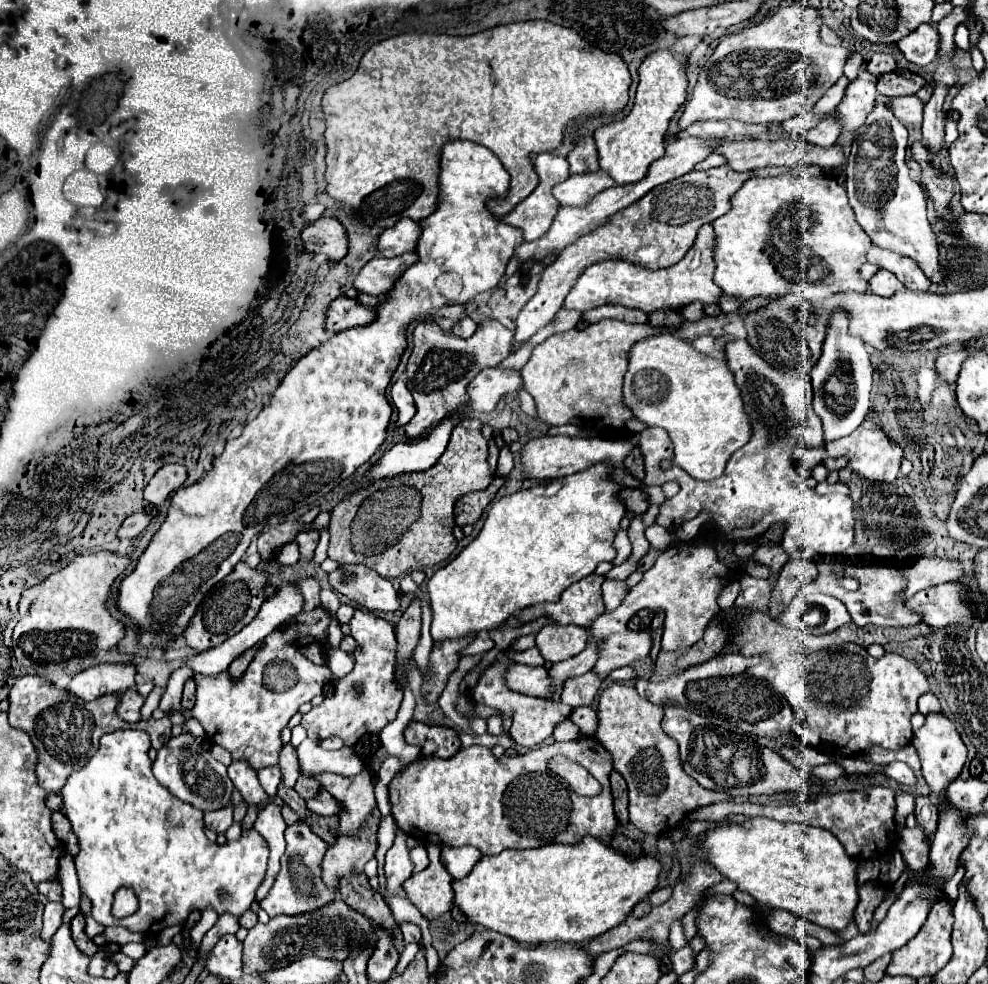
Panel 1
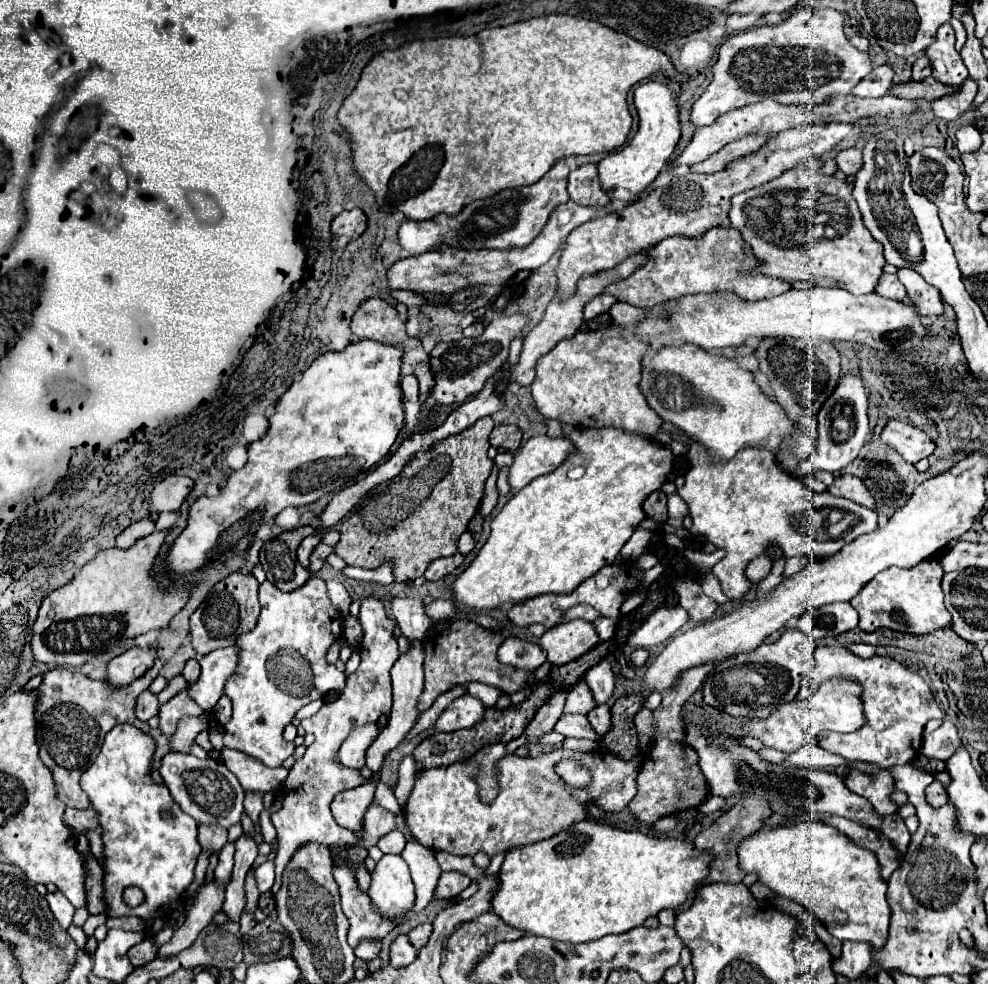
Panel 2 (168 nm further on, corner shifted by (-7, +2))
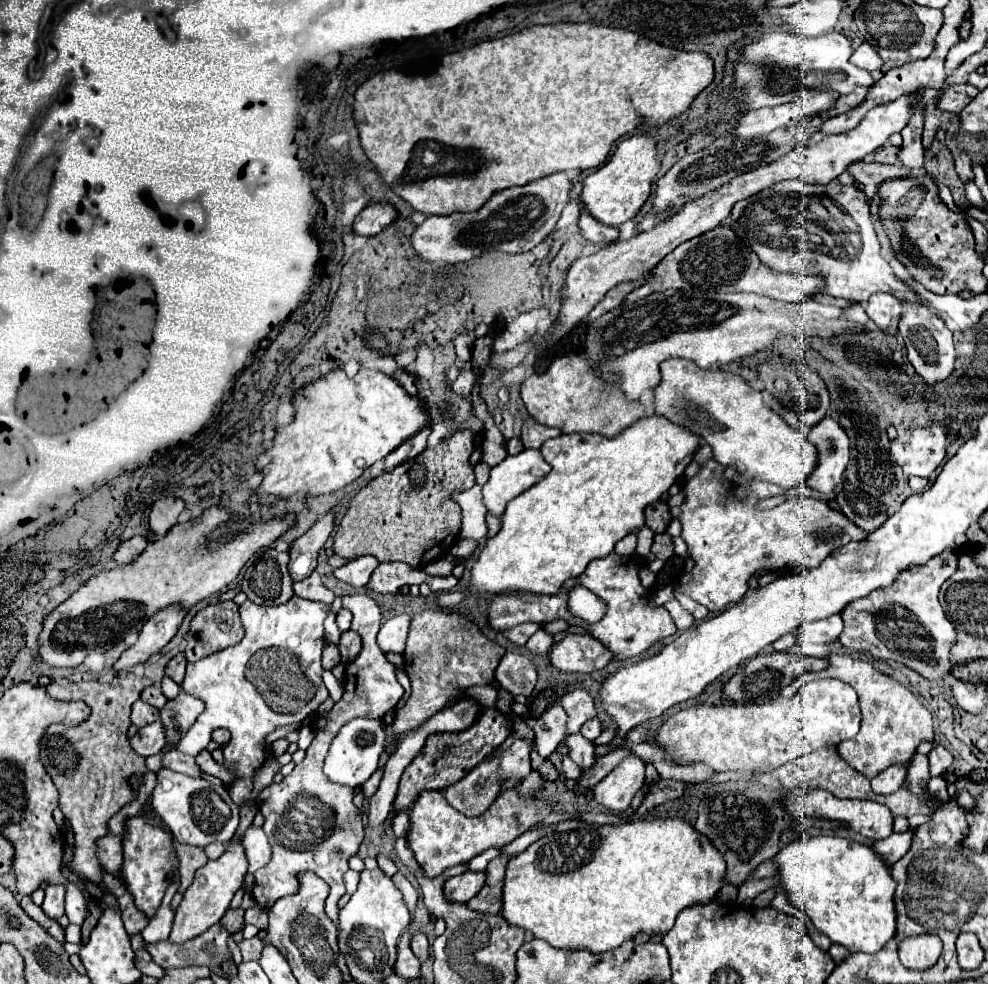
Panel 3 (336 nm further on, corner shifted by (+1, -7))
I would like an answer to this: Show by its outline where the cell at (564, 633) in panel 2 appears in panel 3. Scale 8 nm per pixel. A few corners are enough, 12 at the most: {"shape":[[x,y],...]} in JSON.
{"shape":[[567,634],[551,646],[561,672],[605,668],[611,650],[589,634]]}

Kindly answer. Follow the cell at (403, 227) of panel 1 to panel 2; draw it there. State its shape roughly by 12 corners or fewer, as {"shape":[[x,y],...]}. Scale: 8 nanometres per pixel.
{"shape":[[569,167],[479,199],[457,215],[405,221],[409,253],[529,245],[569,201]]}

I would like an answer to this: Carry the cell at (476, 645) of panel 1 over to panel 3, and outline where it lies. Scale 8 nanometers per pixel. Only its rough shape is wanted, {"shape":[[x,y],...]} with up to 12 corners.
{"shape":[[507,652],[495,678],[513,696],[529,698],[537,672],[529,658]]}

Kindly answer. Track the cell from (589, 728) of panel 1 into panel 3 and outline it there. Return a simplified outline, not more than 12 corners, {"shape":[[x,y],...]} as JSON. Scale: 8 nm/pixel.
{"shape":[[587,720],[581,726],[581,734],[587,740],[595,740],[601,734],[601,722]]}

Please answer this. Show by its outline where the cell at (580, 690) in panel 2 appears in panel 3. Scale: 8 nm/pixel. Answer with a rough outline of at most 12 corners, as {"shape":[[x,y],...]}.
{"shape":[[551,704],[533,720],[535,748],[547,758],[565,734],[567,714]]}

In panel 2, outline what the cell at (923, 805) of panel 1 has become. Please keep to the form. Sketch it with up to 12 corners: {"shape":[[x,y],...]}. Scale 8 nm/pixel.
{"shape":[[937,781],[925,789],[931,807],[943,807],[949,801],[945,787]]}

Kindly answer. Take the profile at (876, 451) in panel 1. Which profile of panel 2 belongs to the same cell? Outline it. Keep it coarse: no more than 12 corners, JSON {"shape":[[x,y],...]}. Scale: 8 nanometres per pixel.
{"shape":[[895,419],[881,441],[909,463],[929,457],[935,443],[927,433]]}

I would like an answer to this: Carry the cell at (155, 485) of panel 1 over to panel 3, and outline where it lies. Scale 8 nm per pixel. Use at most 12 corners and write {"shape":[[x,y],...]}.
{"shape":[[159,498],[149,516],[151,532],[163,538],[183,512],[181,498]]}

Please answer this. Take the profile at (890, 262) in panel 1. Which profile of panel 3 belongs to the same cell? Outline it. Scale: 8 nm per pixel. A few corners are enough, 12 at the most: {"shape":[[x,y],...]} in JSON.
{"shape":[[903,304],[899,332],[927,386],[955,368],[949,328],[931,306]]}

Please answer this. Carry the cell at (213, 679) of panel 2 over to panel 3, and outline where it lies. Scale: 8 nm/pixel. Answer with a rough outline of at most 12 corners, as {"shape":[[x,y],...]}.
{"shape":[[181,692],[159,710],[167,746],[205,710],[199,698]]}

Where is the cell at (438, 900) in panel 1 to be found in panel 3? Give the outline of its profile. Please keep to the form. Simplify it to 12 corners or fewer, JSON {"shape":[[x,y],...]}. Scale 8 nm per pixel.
{"shape":[[467,870],[445,882],[451,902],[469,902],[485,872]]}

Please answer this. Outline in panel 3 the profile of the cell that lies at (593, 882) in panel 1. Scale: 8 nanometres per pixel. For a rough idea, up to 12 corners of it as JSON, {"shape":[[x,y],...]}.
{"shape":[[681,818],[559,822],[501,916],[555,948],[667,934],[725,860]]}

